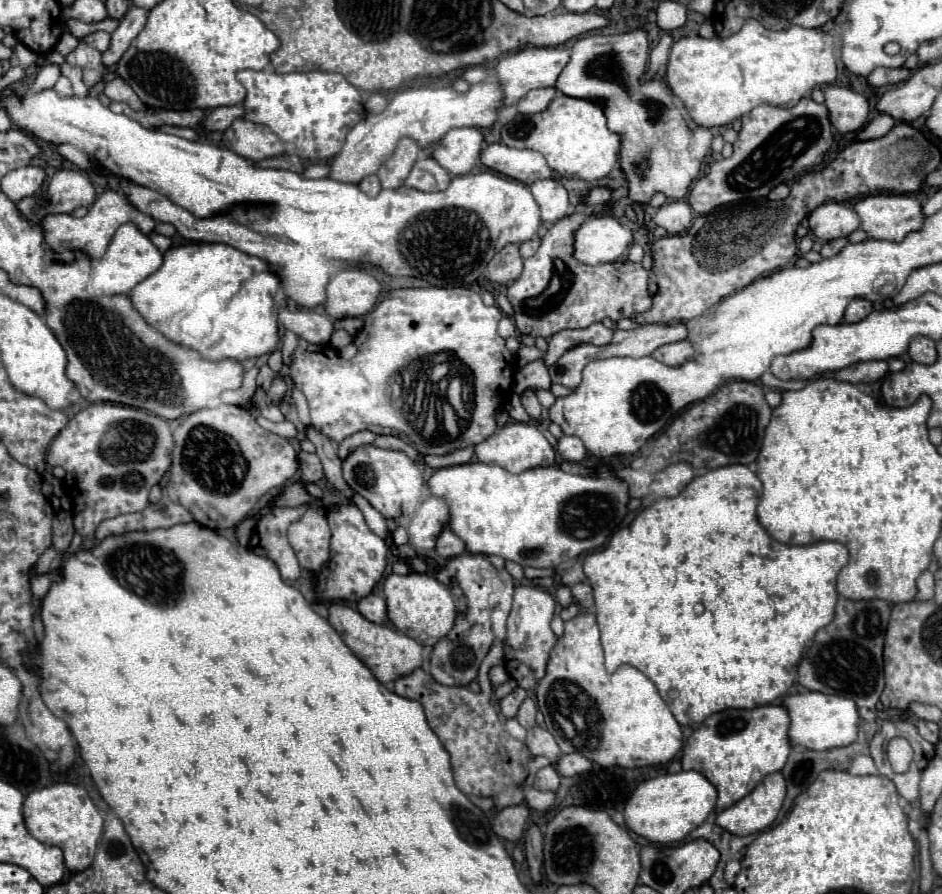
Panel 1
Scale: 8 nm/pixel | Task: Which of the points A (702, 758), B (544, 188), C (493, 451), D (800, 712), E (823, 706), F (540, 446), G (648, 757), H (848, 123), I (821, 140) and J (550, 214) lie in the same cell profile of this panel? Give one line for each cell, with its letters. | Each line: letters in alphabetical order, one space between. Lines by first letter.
A
B J
C F
D E
G
H
I

